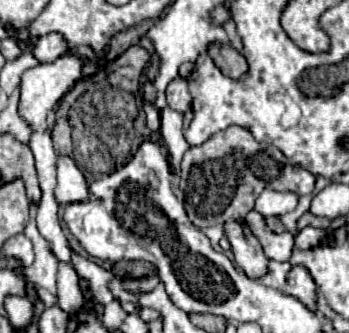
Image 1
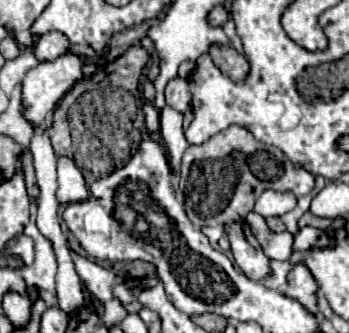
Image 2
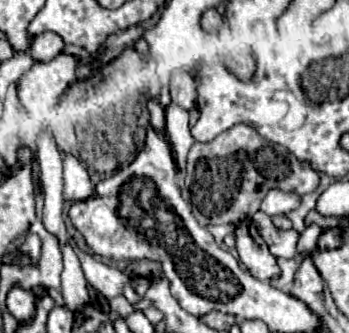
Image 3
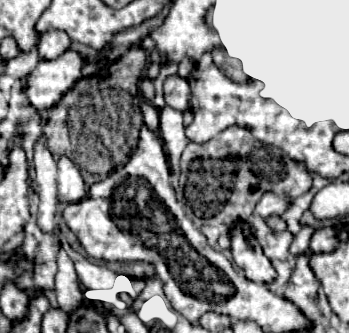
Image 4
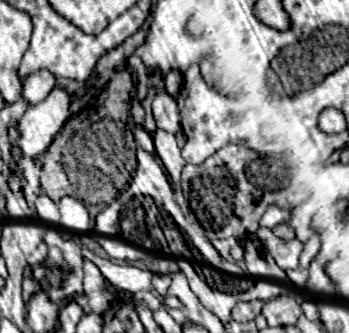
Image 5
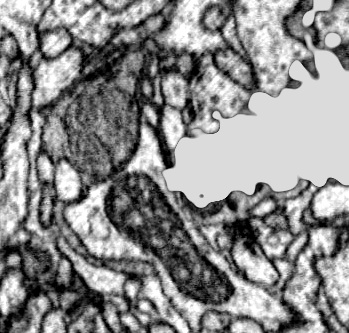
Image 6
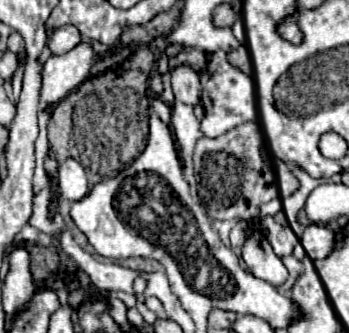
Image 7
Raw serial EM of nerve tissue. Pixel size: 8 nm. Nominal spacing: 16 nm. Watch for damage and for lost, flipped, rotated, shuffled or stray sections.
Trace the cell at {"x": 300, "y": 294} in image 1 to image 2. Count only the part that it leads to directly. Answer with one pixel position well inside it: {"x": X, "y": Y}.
{"x": 301, "y": 285}

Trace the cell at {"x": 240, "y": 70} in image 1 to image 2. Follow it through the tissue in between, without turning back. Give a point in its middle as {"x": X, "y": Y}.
{"x": 236, "y": 66}

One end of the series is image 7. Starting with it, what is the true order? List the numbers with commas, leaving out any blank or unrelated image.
7, 6, 5, 4, 3, 2, 1

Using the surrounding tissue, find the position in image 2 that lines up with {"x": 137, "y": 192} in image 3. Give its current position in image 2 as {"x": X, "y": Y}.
{"x": 131, "y": 194}

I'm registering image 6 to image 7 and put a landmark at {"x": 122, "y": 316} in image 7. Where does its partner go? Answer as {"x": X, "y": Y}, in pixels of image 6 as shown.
{"x": 114, "y": 318}

